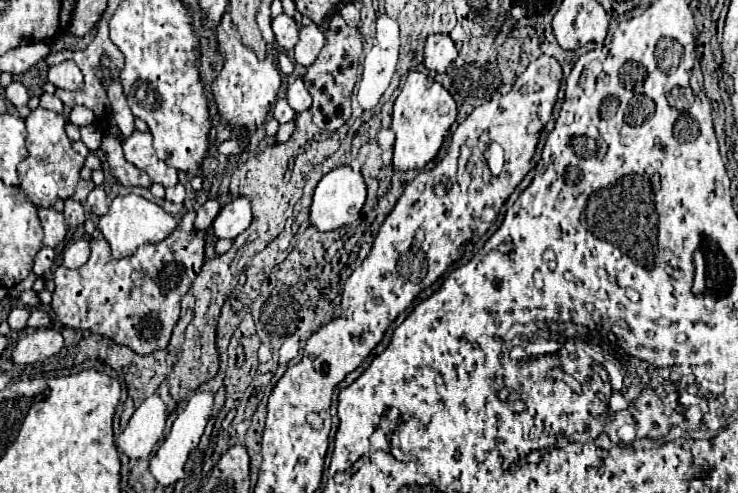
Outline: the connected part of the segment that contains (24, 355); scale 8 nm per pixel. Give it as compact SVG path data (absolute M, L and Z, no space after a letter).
M39 328L17 342L11 360L15 364L33 364L49 356L55 356L61 348L63 348L63 336L59 330Z

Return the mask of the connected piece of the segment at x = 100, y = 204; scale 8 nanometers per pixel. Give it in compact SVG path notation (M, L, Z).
M99 186L95 190L91 190L91 194L87 196L87 208L91 214L97 214L97 216L103 216L109 210L109 202L111 200L107 198L105 190Z

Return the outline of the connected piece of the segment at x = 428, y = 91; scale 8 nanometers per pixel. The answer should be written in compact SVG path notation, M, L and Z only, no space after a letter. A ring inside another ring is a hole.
M411 72L407 76L401 94L393 104L393 132L397 134L393 146L393 168L421 170L427 162L431 162L437 156L451 124L455 122L455 116L457 116L457 104L453 96L439 82L431 80L427 74Z

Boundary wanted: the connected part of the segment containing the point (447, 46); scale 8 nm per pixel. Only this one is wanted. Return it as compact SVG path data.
M433 34L425 44L425 68L433 72L445 72L445 68L457 58L455 42L447 34Z

